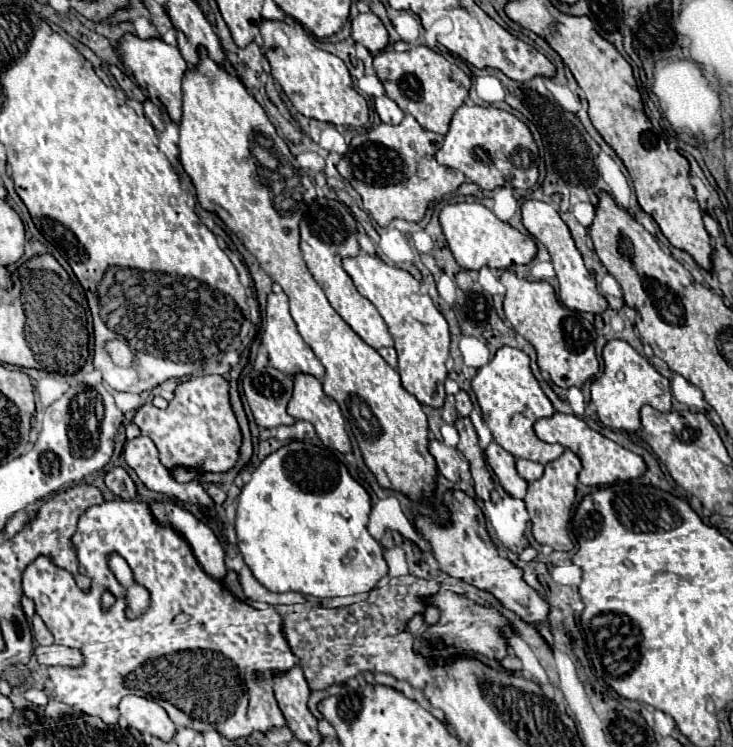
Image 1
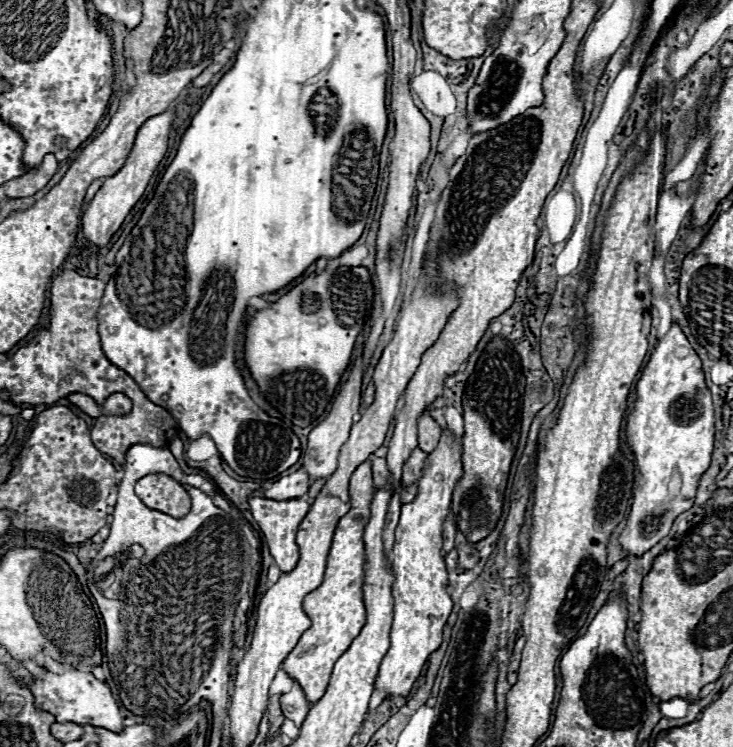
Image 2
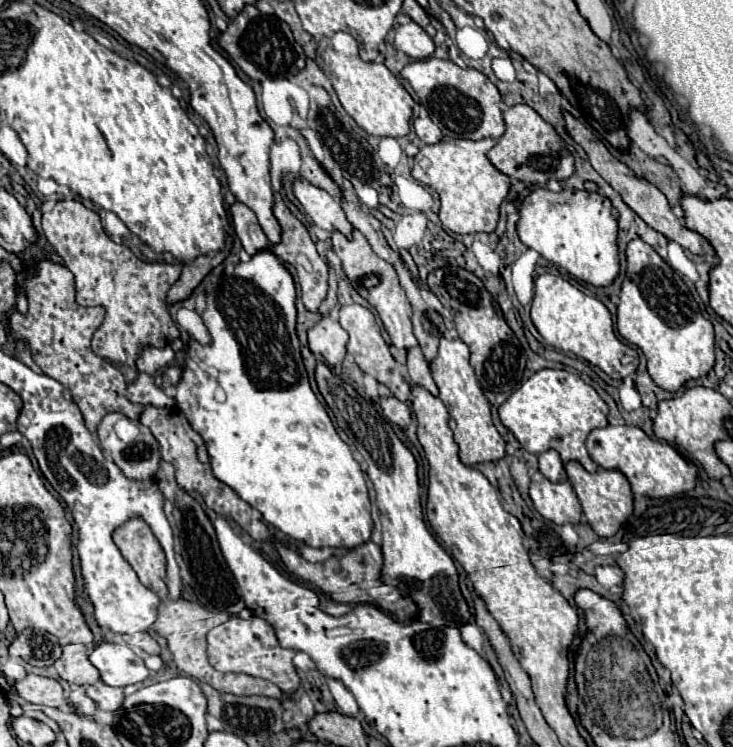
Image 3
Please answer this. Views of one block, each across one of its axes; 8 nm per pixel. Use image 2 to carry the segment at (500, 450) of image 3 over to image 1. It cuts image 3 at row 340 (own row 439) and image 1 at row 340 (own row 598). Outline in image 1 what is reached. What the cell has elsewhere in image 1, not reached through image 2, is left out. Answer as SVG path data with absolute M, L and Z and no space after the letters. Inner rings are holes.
M360 252L358 256L342 258L342 266L354 280L358 292L366 296L384 318L398 352L398 374L402 378L402 386L416 396L420 404L442 408L446 398L444 380L448 376L446 360L450 354L450 332L444 316L438 312L430 296L410 272L398 266L388 266L378 256Z

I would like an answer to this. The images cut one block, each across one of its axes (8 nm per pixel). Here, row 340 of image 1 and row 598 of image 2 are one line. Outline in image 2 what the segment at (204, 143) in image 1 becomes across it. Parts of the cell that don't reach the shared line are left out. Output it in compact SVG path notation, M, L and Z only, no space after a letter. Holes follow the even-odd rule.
M362 462L350 478L350 512L340 518L334 532L328 566L322 586L304 598L304 610L312 620L312 626L300 636L296 648L282 662L286 670L304 690L306 698L314 704L326 692L326 682L330 680L330 670L334 662L350 648L350 642L360 634L366 624L364 608L364 576L366 576L366 550L364 550L364 528L370 520L370 504L374 498L372 482L372 462Z

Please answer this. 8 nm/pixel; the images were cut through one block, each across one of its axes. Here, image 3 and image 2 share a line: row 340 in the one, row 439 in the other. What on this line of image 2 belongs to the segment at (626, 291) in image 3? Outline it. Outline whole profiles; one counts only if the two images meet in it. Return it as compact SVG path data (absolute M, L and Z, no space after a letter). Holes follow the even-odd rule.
M676 322L656 344L650 362L636 384L636 396L638 398L634 404L634 414L628 416L626 424L628 446L636 454L634 502L628 516L628 524L620 534L620 544L630 556L642 556L646 550L658 544L670 532L674 518L692 506L698 480L708 470L714 448L714 406L710 390L704 382L702 360Z

